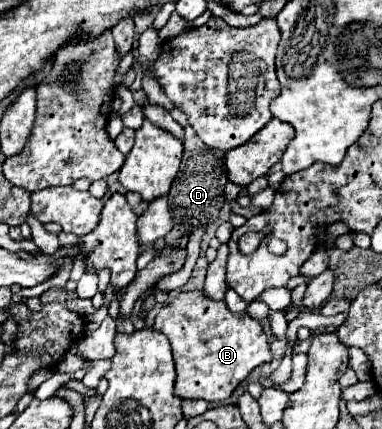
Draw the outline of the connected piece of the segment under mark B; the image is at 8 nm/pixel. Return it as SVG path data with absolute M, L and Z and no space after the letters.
M201 291L181 293L171 303L163 305L153 327L167 335L171 343L177 369L175 395L181 399L221 403L231 397L255 367L271 363L273 359L259 321L251 319L247 313L229 313L225 301L211 301Z

